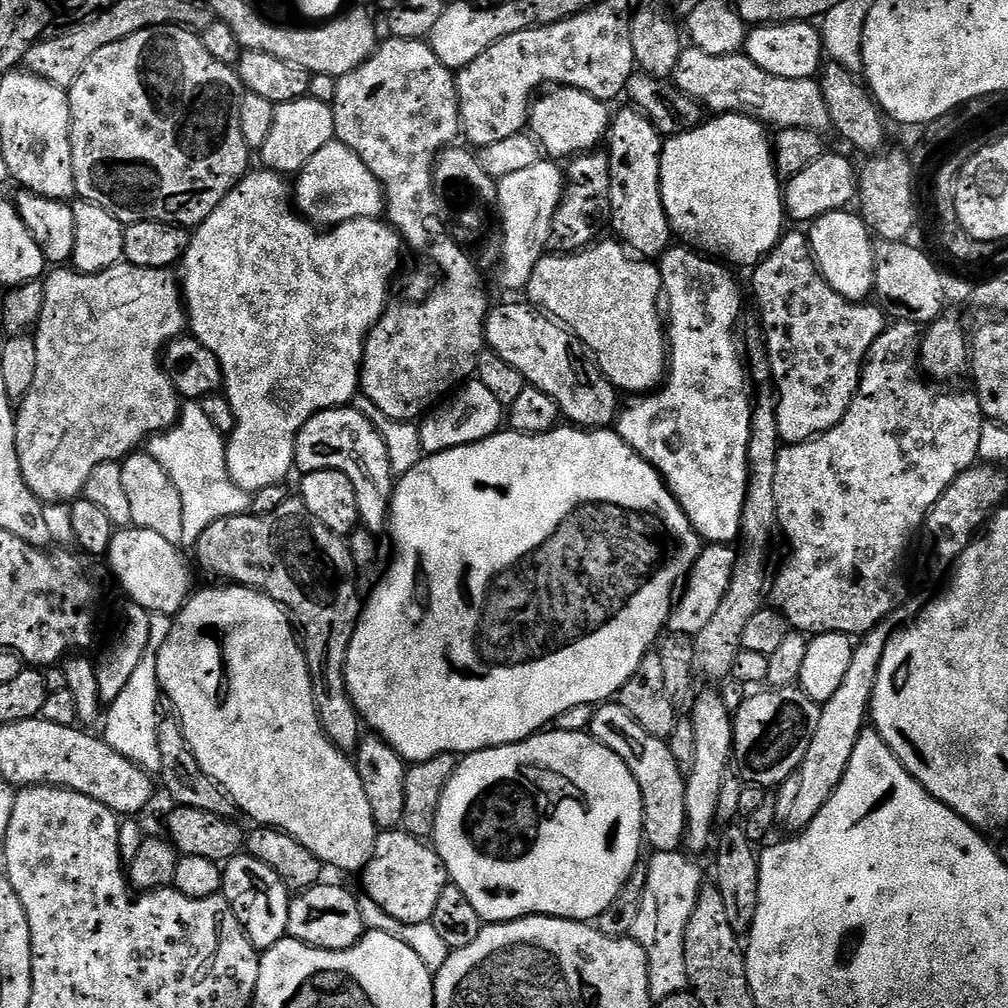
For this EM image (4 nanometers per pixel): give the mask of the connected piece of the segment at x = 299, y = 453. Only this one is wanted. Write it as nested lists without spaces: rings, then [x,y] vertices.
[[[354,406],[331,408],[314,414],[296,435],[295,467],[301,473],[318,470],[338,470],[350,478],[358,498],[360,524],[376,532],[390,520],[394,477],[390,466],[390,454],[386,454],[386,442],[374,430],[374,426]]]

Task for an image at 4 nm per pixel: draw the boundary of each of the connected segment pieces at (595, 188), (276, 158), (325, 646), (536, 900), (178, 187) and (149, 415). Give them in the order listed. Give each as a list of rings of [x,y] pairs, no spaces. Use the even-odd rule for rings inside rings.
[[[593,150],[575,157],[567,165],[564,197],[560,199],[554,222],[550,222],[547,251],[552,254],[582,252],[597,243],[596,228],[607,229],[610,224],[610,162],[607,151]]]
[[[311,98],[278,104],[274,110],[274,126],[270,126],[266,142],[258,149],[264,163],[261,165],[269,172],[299,174],[322,146],[333,143],[335,134],[332,105]]]
[[[290,498],[270,514],[231,516],[206,526],[194,552],[206,571],[244,588],[255,588],[288,613],[298,629],[310,670],[320,729],[339,752],[352,754],[360,747],[362,721],[348,693],[344,667],[362,600],[356,597],[355,582],[320,557],[315,532],[318,528],[310,510],[299,498]]]
[[[541,730],[536,735],[529,736],[526,740],[519,740],[516,744],[507,744],[506,746],[498,746],[497,748],[484,748],[480,752],[467,753],[457,763],[456,772],[450,778],[450,782],[442,794],[442,802],[438,806],[438,818],[436,819],[436,831],[434,833],[434,847],[436,853],[440,855],[440,861],[444,863],[447,879],[451,883],[456,884],[458,890],[462,890],[462,894],[466,894],[466,899],[470,902],[470,906],[474,906],[474,910],[478,910],[481,921],[487,922],[488,924],[504,924],[507,920],[520,920],[523,916],[556,916],[560,920],[595,921],[596,917],[604,913],[606,906],[610,906],[610,902],[614,902],[614,898],[618,898],[618,890],[622,890],[622,886],[626,886],[630,874],[641,863],[640,844],[642,848],[644,843],[644,807],[642,806],[642,794],[638,790],[638,782],[634,782],[634,774],[630,774],[626,762],[622,762],[622,758],[618,758],[618,754],[614,754],[614,750],[610,750],[605,744],[595,740],[588,732],[558,732],[555,730]]]
[[[174,24],[138,30],[138,34],[130,34],[130,38],[122,38],[122,42],[114,42],[110,46],[102,46],[86,66],[82,66],[82,74],[66,90],[70,106],[70,154],[74,166],[74,186],[76,196],[89,200],[102,210],[110,210],[114,218],[118,218],[125,226],[134,222],[162,222],[163,224],[179,224],[189,230],[195,229],[234,190],[239,180],[250,171],[248,155],[250,149],[242,138],[242,126],[238,126],[236,106],[242,92],[240,77],[236,75],[233,65],[218,62],[210,50],[206,50],[203,39],[191,28],[178,28]]]
[[[121,262],[110,270],[102,270],[98,274],[82,274],[68,266],[60,266],[49,271],[43,277],[46,290],[46,302],[42,302],[42,314],[34,329],[34,339],[38,350],[38,370],[34,373],[34,386],[30,386],[30,394],[19,401],[16,417],[16,449],[18,462],[22,470],[22,478],[26,486],[41,502],[59,504],[71,502],[83,493],[90,474],[94,474],[94,466],[102,466],[102,462],[120,462],[125,456],[131,456],[145,442],[159,432],[167,432],[180,418],[182,397],[176,392],[170,378],[164,373],[162,353],[165,346],[177,336],[186,332],[186,309],[181,285],[172,277],[167,268],[143,268],[127,262]]]

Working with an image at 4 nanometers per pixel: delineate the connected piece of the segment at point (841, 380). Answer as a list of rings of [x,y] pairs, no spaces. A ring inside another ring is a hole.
[[[785,231],[780,237],[780,241],[775,244],[770,251],[764,255],[764,259],[751,269],[752,272],[752,296],[756,299],[756,308],[761,328],[764,329],[764,345],[768,347],[768,361],[772,371],[772,384],[776,393],[776,409],[778,410],[778,434],[784,444],[801,444],[807,440],[813,440],[815,436],[820,436],[826,430],[838,426],[850,406],[850,402],[855,398],[856,391],[860,385],[860,371],[864,369],[864,360],[868,356],[870,346],[884,333],[886,327],[886,313],[883,307],[875,306],[868,312],[868,320],[860,320],[859,303],[847,300],[842,294],[838,294],[826,282],[826,278],[820,273],[815,260],[812,259],[812,249],[807,235],[800,232]]]

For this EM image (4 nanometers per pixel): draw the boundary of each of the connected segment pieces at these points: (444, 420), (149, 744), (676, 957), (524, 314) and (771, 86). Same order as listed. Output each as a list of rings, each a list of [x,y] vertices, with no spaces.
[[[472,378],[463,386],[455,389],[443,402],[436,405],[419,421],[422,450],[425,454],[454,450],[458,446],[476,444],[488,440],[501,431],[506,420],[505,405],[494,398],[493,392],[482,386],[482,382]]]
[[[152,616],[150,640],[146,646],[146,652],[142,654],[142,659],[138,661],[138,666],[131,675],[130,682],[126,682],[122,694],[118,694],[118,698],[114,698],[114,702],[107,705],[106,715],[102,720],[103,740],[114,750],[118,750],[122,758],[130,758],[130,762],[134,762],[149,774],[159,773],[162,766],[162,754],[158,750],[158,726],[162,719],[162,713],[159,712],[162,689],[158,678],[158,654],[162,642],[166,642],[170,634],[172,621],[171,616]]]
[[[683,851],[655,852],[650,858],[645,865],[647,880],[642,906],[639,907],[637,921],[634,922],[629,935],[646,951],[651,998],[653,1003],[659,1004],[674,993],[687,991],[689,987],[685,932],[706,877],[693,861],[695,859]]]
[[[527,303],[524,304],[500,304],[497,308],[495,305],[489,311],[488,320],[484,323],[487,347],[506,362],[510,362],[510,366],[514,366],[514,370],[518,370],[518,374],[522,374],[522,378],[531,387],[540,388],[546,394],[550,394],[550,398],[554,398],[558,406],[561,417],[569,425],[585,430],[604,430],[615,425],[618,409],[621,407],[621,397],[616,387],[604,377],[602,370],[584,347],[584,343],[551,316]]]
[[[691,46],[685,47],[683,54],[678,58],[678,66],[672,72],[671,79],[678,91],[687,94],[691,100],[695,100],[697,104],[712,114],[749,116],[751,120],[759,120],[765,126],[773,124],[773,129],[776,130],[809,128],[824,134],[832,128],[830,111],[827,109],[819,83],[815,79],[778,78],[778,74],[766,74],[762,66],[754,66],[754,62],[750,62],[750,58],[743,54],[715,56],[706,54],[706,50],[698,50]]]

